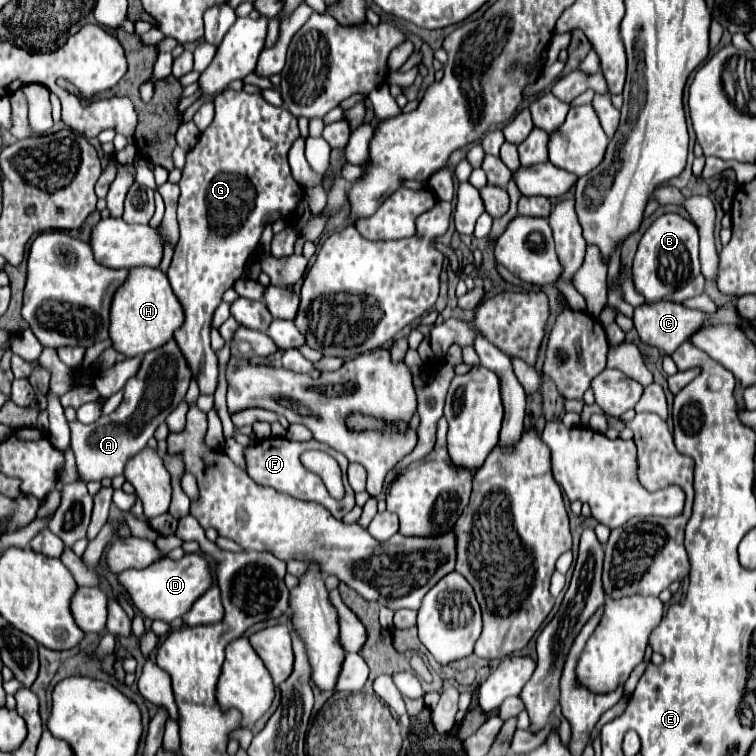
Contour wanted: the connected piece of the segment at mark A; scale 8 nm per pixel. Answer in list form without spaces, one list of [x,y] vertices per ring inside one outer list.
[[[167,342],[161,350],[151,350],[143,356],[141,370],[125,384],[123,402],[115,412],[103,416],[93,424],[69,422],[71,426],[71,442],[75,452],[77,466],[77,482],[89,484],[93,480],[101,482],[103,478],[115,478],[125,474],[125,464],[129,458],[139,454],[155,428],[165,422],[171,410],[185,398],[185,392],[191,382],[191,370],[185,366],[185,358],[181,350],[177,350],[175,342]]]

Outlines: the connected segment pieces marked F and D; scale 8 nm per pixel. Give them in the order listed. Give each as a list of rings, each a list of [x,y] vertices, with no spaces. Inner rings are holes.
[[[267,438],[267,440],[261,440],[259,444],[255,446],[247,446],[245,448],[245,456],[247,456],[247,474],[257,482],[257,484],[263,484],[263,486],[271,486],[283,494],[291,494],[293,498],[303,498],[303,500],[315,500],[319,504],[323,504],[337,520],[341,520],[353,506],[355,506],[355,492],[353,488],[347,484],[345,480],[345,498],[339,502],[339,500],[333,500],[329,494],[327,494],[327,488],[323,484],[323,480],[307,470],[303,464],[301,464],[301,454],[307,452],[307,450],[321,450],[321,452],[327,452],[329,456],[333,456],[341,470],[343,470],[343,476],[347,472],[347,458],[333,450],[331,446],[325,446],[317,440],[309,440],[309,442],[293,442],[293,440],[287,440],[287,438]]]
[[[185,554],[181,560],[161,558],[161,562],[153,562],[153,566],[143,570],[125,570],[119,574],[119,582],[143,616],[173,622],[175,618],[185,616],[193,602],[197,602],[213,586],[213,574],[205,554]]]

